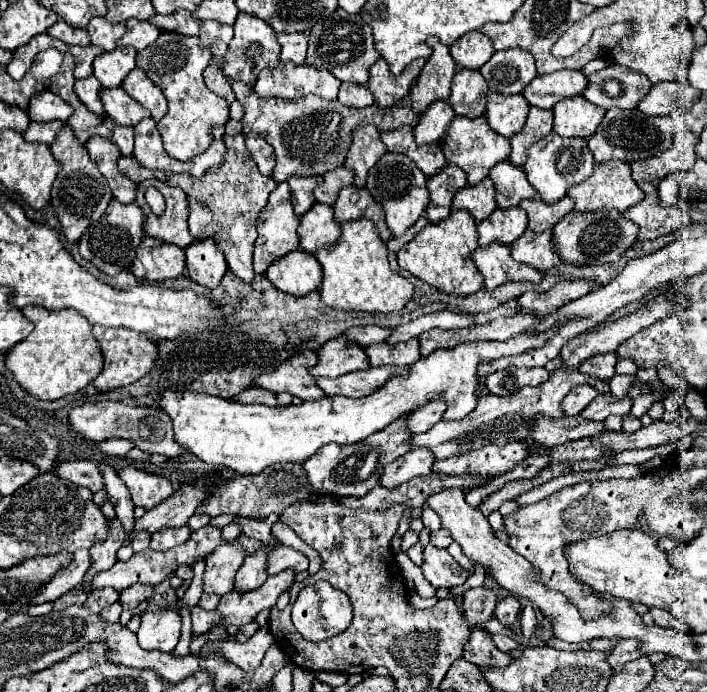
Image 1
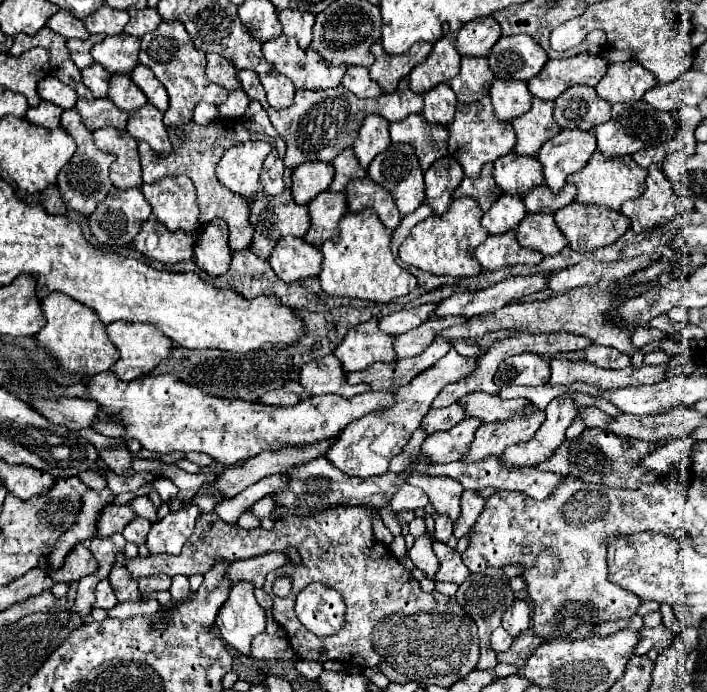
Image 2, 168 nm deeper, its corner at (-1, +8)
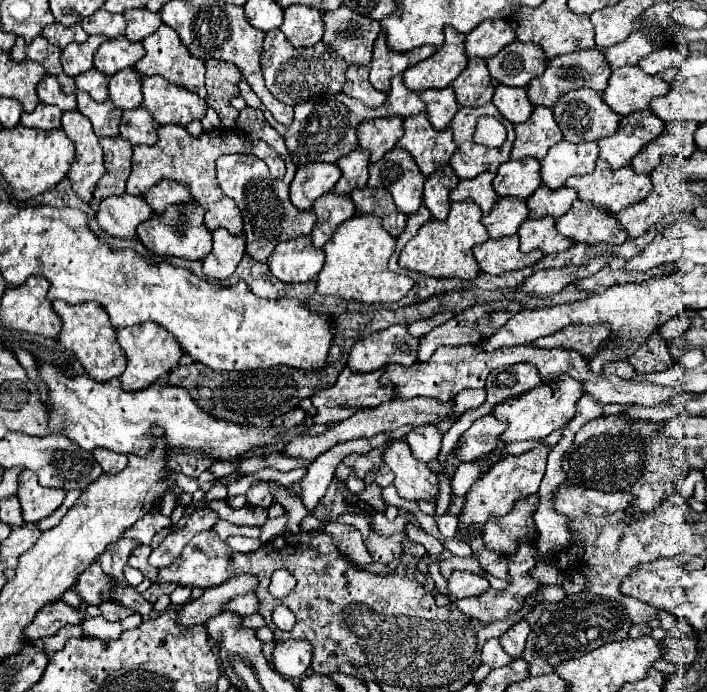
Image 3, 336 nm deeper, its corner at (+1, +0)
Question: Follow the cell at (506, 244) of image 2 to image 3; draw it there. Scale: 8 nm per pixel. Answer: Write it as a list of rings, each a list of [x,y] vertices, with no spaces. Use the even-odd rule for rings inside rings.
[[[516,234],[504,236],[500,240],[486,240],[484,244],[476,246],[472,252],[474,252],[474,258],[476,258],[480,270],[488,272],[488,274],[502,274],[502,272],[510,272],[510,270],[520,270],[520,268],[526,268],[526,266],[540,262],[540,258],[544,256],[540,250],[524,254],[518,246]]]

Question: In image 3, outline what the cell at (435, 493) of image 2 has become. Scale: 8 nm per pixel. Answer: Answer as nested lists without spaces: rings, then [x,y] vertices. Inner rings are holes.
[[[392,440],[382,458],[384,464],[394,472],[394,486],[402,498],[416,502],[438,498],[438,476],[412,456],[406,442]]]

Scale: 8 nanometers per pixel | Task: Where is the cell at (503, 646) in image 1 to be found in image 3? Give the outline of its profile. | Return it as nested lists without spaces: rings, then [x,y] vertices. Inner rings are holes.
[[[488,640],[482,648],[482,662],[490,668],[498,668],[512,662],[512,656],[506,656],[506,652],[500,646],[500,640]]]

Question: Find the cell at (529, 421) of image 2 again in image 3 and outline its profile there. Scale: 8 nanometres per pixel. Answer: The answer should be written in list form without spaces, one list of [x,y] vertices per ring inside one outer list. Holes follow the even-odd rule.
[[[566,378],[554,384],[532,388],[530,392],[524,392],[524,396],[520,396],[518,400],[506,400],[504,404],[494,408],[494,416],[508,422],[508,428],[502,434],[500,442],[510,444],[516,440],[538,440],[538,438],[546,438],[550,432],[558,428],[564,428],[574,418],[576,402],[580,400],[582,394],[584,394],[582,382],[574,378]]]

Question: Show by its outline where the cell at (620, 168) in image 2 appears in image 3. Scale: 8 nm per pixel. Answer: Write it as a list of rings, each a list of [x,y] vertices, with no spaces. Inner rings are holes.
[[[604,160],[596,162],[594,172],[584,174],[584,176],[574,176],[566,180],[568,188],[574,188],[578,192],[578,198],[584,202],[592,202],[598,208],[604,208],[612,214],[618,214],[620,210],[644,200],[648,192],[652,192],[652,182],[648,174],[636,174],[632,166],[624,166],[618,170],[612,170]]]

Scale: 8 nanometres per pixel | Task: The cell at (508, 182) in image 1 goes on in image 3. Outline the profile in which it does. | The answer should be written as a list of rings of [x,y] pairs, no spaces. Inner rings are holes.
[[[534,158],[508,160],[498,168],[492,182],[498,196],[514,196],[522,200],[530,198],[540,184],[540,162]]]

